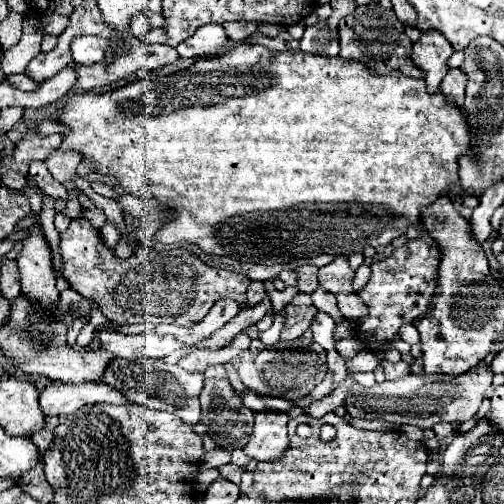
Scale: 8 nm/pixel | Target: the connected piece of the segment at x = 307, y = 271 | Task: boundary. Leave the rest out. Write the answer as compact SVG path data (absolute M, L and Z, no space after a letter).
M304 265L297 267L297 289L301 293L313 293L319 287L317 281L317 267L315 265Z

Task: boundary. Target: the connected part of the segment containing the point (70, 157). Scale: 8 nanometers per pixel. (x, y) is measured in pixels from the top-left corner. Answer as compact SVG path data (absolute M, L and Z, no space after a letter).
M53 149L51 157L47 159L47 169L59 183L65 183L75 177L75 167L79 165L79 161L81 155L77 155L77 151Z

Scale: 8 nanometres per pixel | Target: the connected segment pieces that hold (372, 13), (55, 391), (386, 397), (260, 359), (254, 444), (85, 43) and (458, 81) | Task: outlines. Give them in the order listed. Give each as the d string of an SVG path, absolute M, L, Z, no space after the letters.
M379 3L357 5L355 11L339 21L339 43L343 59L357 59L373 75L387 75L389 71L401 71L409 77L421 77L423 71L411 61L411 39L405 33L403 23L395 17L391 9L383 9Z
M53 383L39 395L39 407L45 415L63 415L91 403L129 403L107 383Z
M479 363L479 367L473 367L471 371L453 377L453 375L407 375L395 381L383 381L373 387L363 387L355 383L345 401L345 409L351 417L357 419L385 419L391 423L409 423L417 425L419 429L429 429L435 423L463 423L469 421L481 401L485 391L489 389L493 381L493 373L489 373L489 367L485 363Z
M313 343L309 349L295 349L295 351L289 349L285 351L265 349L259 353L243 351L243 355L231 363L237 367L243 385L249 387L251 391L259 395L275 395L275 397L295 401L305 397L315 385L323 381L327 373L327 351L317 343Z
M257 412L253 435L243 449L251 459L277 461L289 449L287 424L289 416L277 412Z
M75 37L71 43L71 55L75 63L81 65L91 65L97 63L105 57L107 51L107 39L103 37Z
M459 69L447 71L447 75L445 75L443 83L441 83L441 91L445 91L445 101L449 105L463 107L465 85L467 85L467 75L465 73L461 73Z

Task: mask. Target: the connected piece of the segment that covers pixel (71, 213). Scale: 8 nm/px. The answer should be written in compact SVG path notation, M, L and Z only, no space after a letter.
M71 191L71 199L67 201L67 208L64 209L63 213L69 216L71 219L79 217L82 207L78 201L78 193Z

